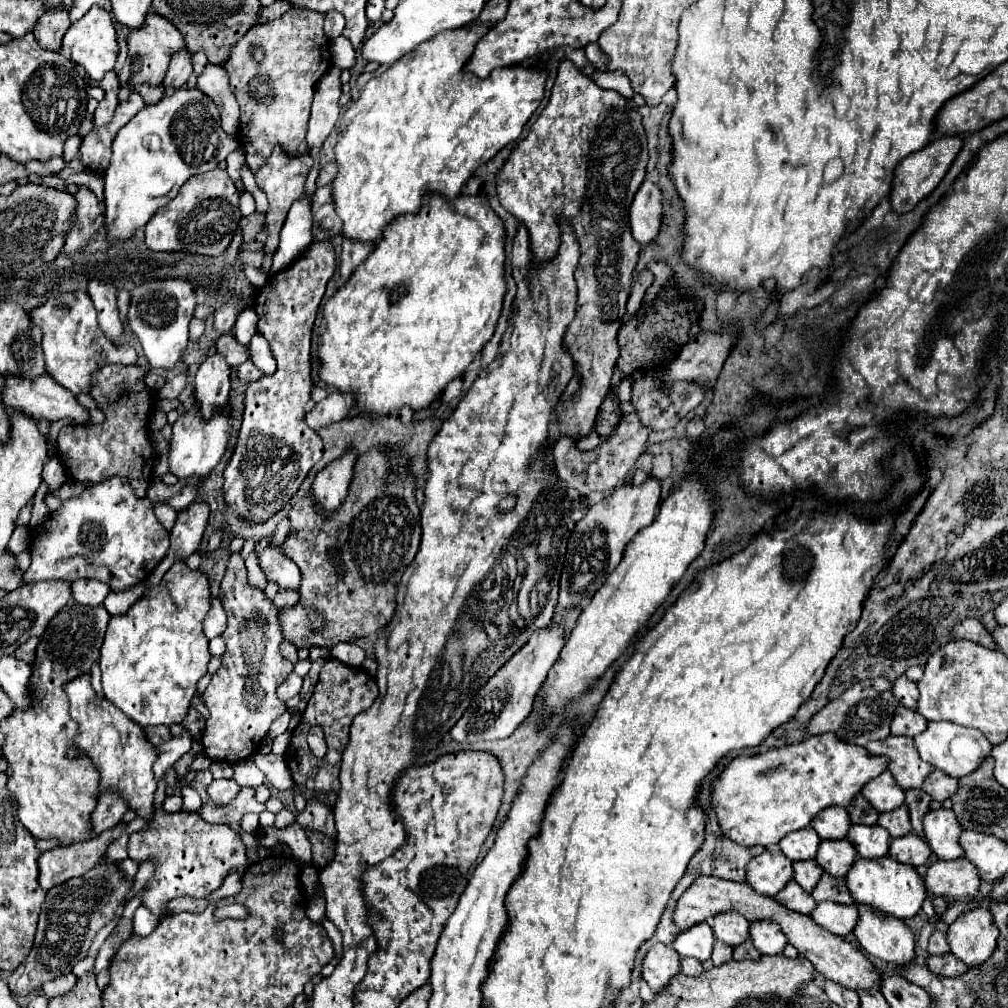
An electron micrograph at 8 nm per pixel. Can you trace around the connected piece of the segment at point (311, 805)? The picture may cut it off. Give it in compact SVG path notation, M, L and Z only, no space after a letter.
M312 797L306 801L306 807L304 811L298 813L296 821L304 827L304 829L312 829L312 831L322 831L324 835L328 837L336 837L336 831L334 831L334 813L332 809L322 803L320 799Z

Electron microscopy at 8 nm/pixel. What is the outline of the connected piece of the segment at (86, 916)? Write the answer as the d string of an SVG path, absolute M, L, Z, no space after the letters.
M116 863L96 865L86 873L86 877L74 877L64 885L50 889L42 903L34 947L26 961L8 977L10 991L14 995L26 997L32 991L40 989L42 983L52 981L60 975L68 975L72 967L86 957L96 931L114 919L116 907L124 901L130 889L132 881L124 879Z

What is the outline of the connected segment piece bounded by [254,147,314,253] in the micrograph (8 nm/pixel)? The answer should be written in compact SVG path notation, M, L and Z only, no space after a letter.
M274 147L272 155L268 157L268 161L256 171L256 183L258 187L266 193L268 197L268 211L266 211L266 221L264 221L264 227L268 231L268 237L266 237L266 253L274 253L276 247L278 247L278 237L280 237L280 229L284 225L284 219L288 215L288 209L290 205L302 197L304 193L304 181L306 181L306 175L308 175L308 169L312 167L312 157L310 155L300 155L300 157L294 157L290 159L290 155L286 157L286 153L280 149L280 147Z

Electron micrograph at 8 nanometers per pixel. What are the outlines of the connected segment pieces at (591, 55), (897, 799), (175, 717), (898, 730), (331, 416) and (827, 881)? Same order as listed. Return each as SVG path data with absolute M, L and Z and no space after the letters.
M598 43L586 45L586 47L584 47L584 51L586 51L588 61L590 61L598 71L606 71L606 67L608 67L610 59L608 59L608 55L604 55L604 51L600 49L600 45L598 45Z
M884 771L876 779L868 781L866 787L862 787L860 793L878 811L892 811L892 809L896 809L904 803L904 791L894 781L890 771Z
M180 559L168 569L162 581L156 587L150 587L148 593L140 601L136 601L124 615L116 615L110 619L100 655L104 695L130 719L134 719L140 727L172 725L184 721L190 701L196 693L196 683L206 675L206 667L210 661L208 639L202 631L202 621L208 609L210 609L208 575L200 569L190 569L186 561Z
M902 705L902 707L898 707L898 711L894 711L890 733L914 737L914 735L922 733L926 729L926 725L928 725L928 721L922 715L918 715L916 711L910 711Z
M330 391L330 395L316 403L316 407L306 415L306 423L310 429L318 431L334 421L342 421L348 417L350 409L354 407L354 395L342 395L340 391Z
M822 875L818 885L812 891L816 903L820 901L834 901L840 905L854 905L854 899L846 887L844 879L832 879L832 875Z

